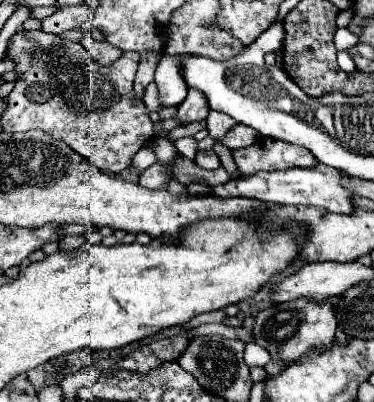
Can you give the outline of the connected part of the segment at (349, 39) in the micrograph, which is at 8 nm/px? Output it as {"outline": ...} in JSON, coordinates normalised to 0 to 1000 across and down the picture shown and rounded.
{"outline":[[[904,70],[898,87],[893,87],[893,107],[898,107],[898,122],[914,127],[914,122],[936,122],[957,107],[957,87],[941,82],[930,70]]]}

